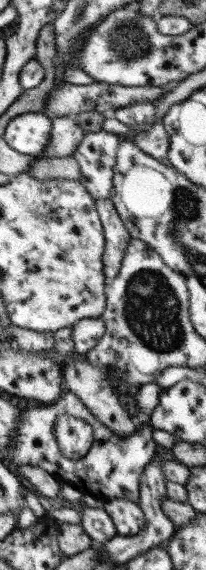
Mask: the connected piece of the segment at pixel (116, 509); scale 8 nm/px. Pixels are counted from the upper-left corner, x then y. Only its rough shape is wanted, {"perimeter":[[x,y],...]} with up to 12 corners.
{"perimeter":[[105,499],[117,538],[137,535],[145,518],[135,501]]}

